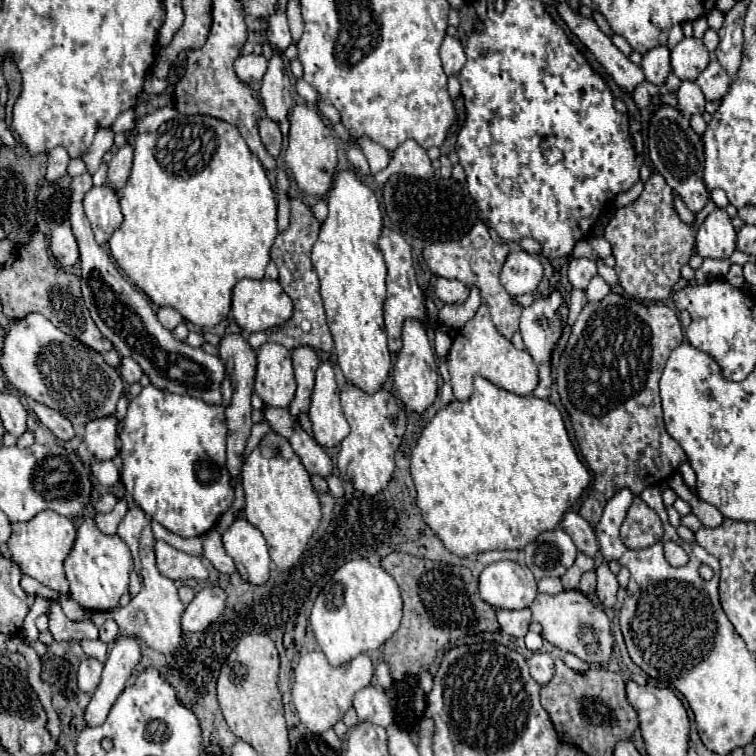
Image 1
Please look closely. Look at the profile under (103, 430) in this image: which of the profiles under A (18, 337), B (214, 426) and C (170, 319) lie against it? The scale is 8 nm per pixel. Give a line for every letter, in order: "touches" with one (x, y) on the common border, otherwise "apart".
A: touches (97, 418)
B: touches (118, 447)
C: apart

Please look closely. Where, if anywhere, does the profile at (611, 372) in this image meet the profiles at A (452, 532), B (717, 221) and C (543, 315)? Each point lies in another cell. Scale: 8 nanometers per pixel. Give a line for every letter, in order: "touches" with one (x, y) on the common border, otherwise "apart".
A: touches (587, 468)
B: apart
C: touches (554, 378)

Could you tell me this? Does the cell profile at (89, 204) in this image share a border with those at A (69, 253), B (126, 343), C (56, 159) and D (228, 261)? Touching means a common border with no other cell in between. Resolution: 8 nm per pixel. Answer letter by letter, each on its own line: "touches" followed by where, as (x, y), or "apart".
A: apart
B: touches (89, 221)
C: apart
D: touches (122, 219)

